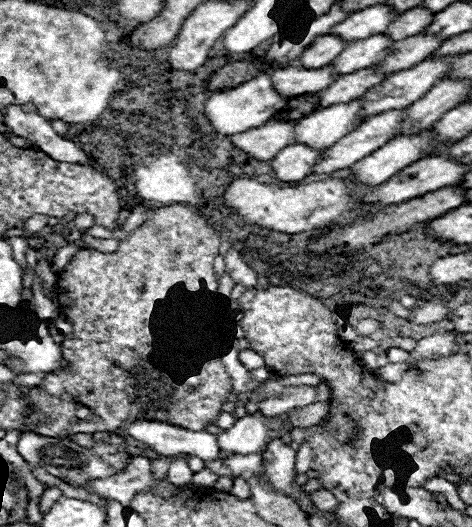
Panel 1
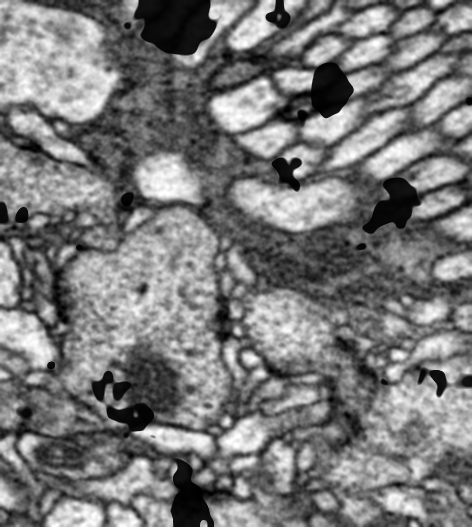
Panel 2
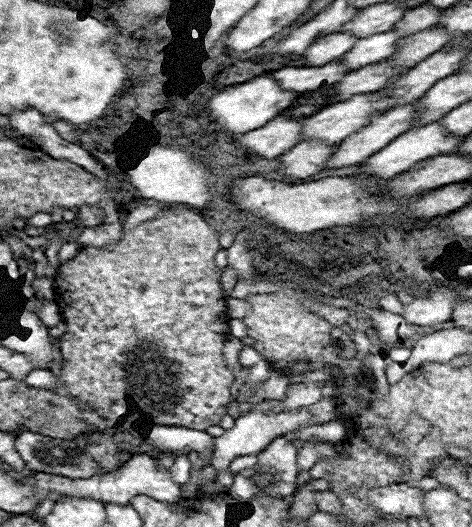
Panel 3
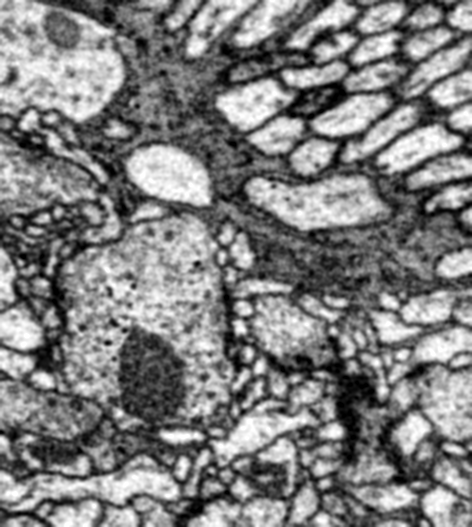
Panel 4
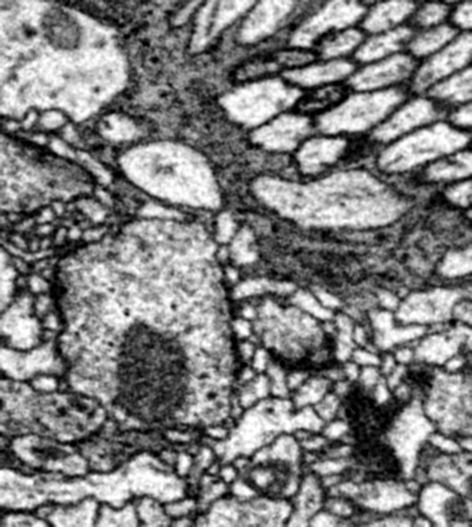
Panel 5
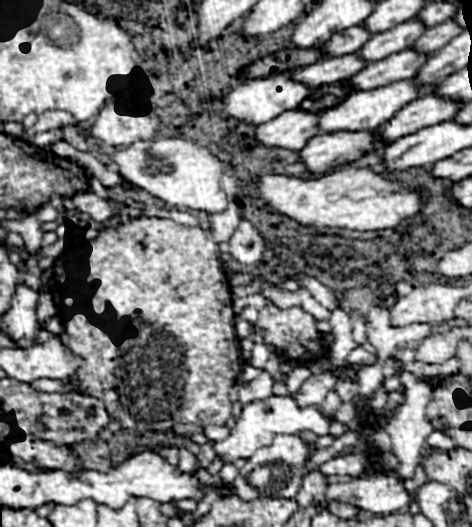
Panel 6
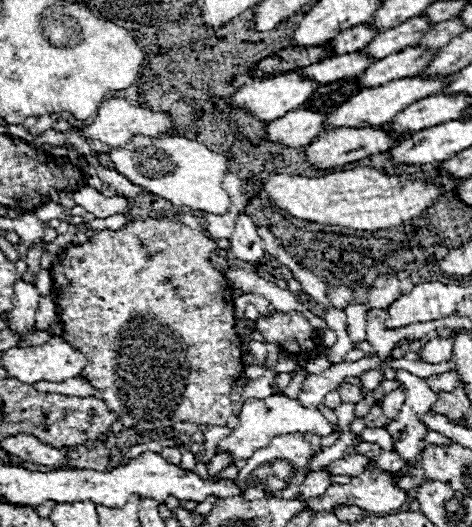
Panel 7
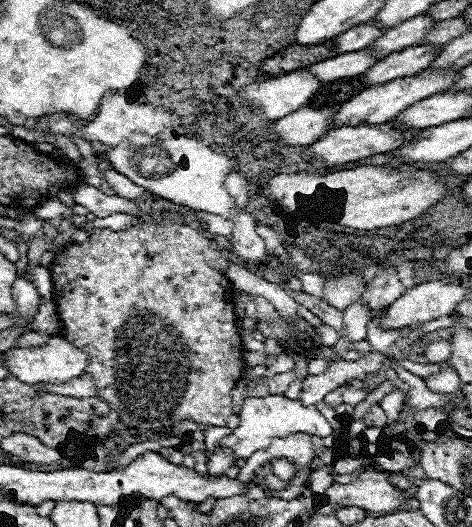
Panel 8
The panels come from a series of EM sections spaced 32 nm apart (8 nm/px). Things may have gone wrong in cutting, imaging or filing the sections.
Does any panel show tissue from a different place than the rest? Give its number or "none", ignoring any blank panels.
none

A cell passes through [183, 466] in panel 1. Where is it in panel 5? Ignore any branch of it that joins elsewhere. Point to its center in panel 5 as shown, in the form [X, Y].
[185, 463]

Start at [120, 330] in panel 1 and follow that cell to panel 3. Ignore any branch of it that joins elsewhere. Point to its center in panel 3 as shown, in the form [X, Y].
[146, 321]

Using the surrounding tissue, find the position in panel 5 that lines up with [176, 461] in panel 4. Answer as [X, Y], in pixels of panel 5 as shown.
[176, 461]

